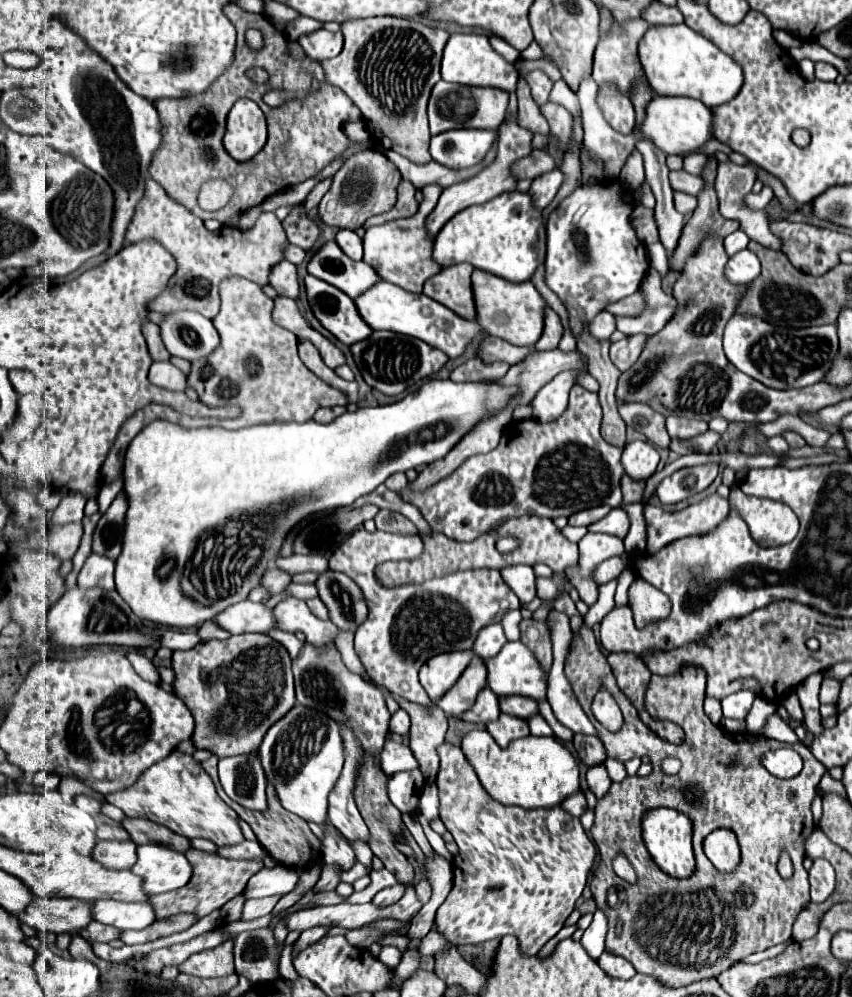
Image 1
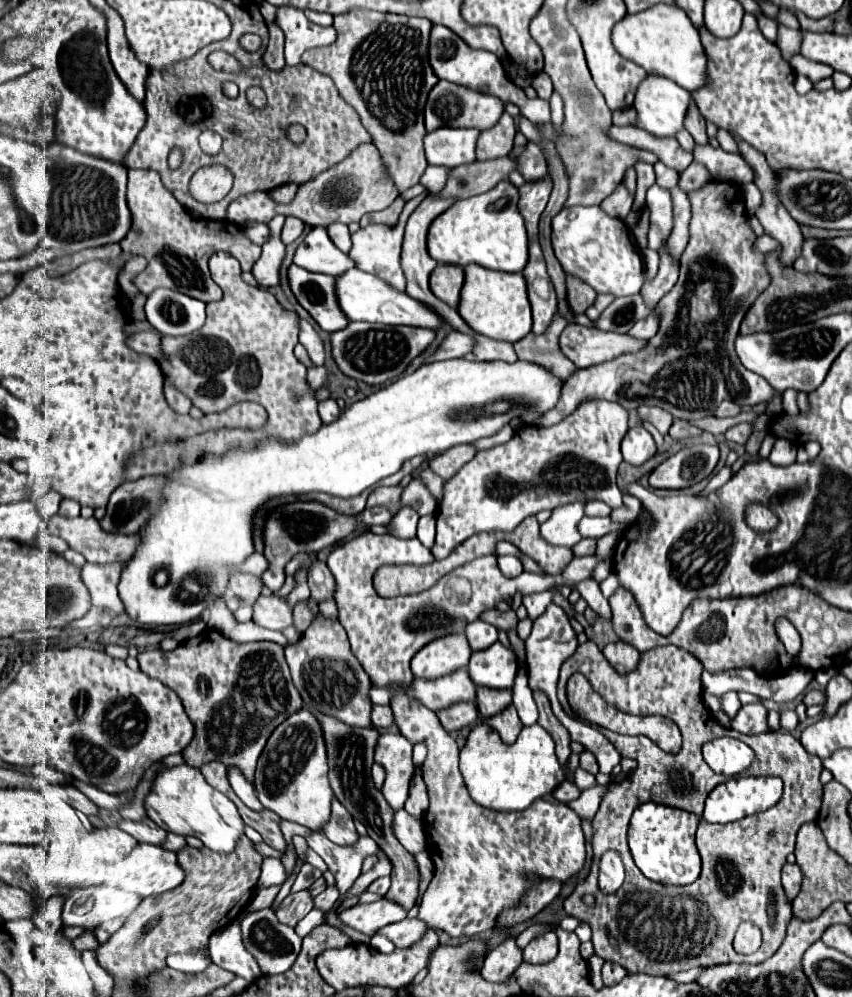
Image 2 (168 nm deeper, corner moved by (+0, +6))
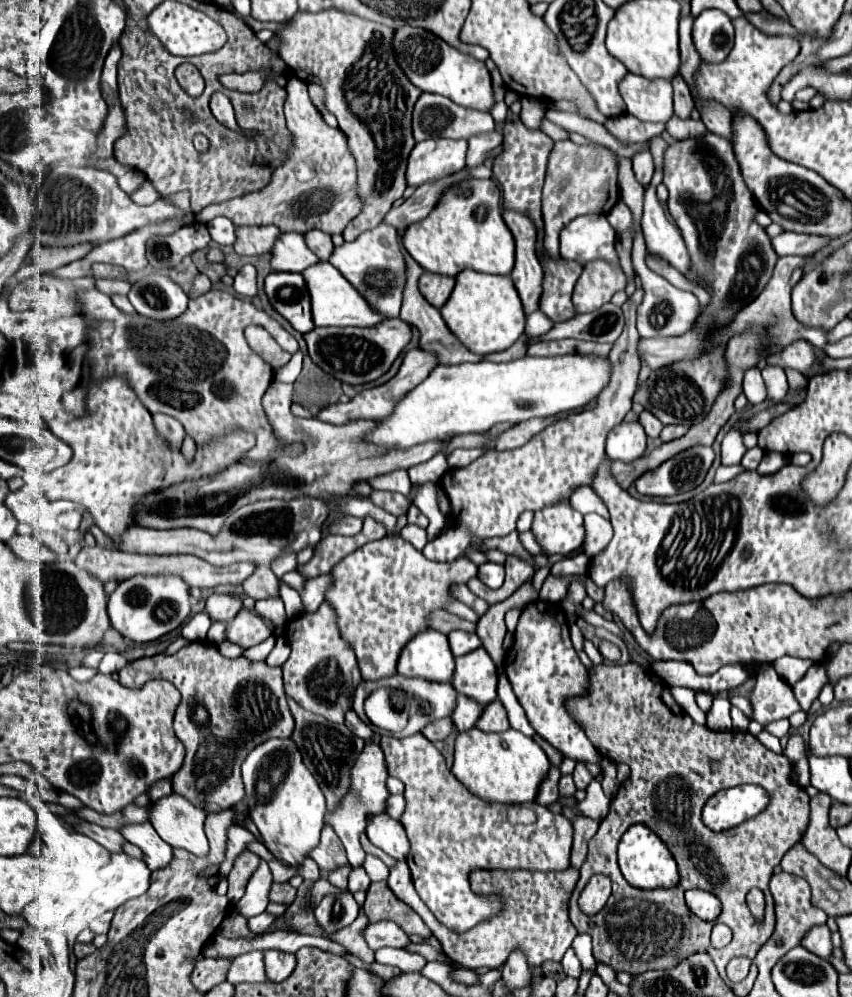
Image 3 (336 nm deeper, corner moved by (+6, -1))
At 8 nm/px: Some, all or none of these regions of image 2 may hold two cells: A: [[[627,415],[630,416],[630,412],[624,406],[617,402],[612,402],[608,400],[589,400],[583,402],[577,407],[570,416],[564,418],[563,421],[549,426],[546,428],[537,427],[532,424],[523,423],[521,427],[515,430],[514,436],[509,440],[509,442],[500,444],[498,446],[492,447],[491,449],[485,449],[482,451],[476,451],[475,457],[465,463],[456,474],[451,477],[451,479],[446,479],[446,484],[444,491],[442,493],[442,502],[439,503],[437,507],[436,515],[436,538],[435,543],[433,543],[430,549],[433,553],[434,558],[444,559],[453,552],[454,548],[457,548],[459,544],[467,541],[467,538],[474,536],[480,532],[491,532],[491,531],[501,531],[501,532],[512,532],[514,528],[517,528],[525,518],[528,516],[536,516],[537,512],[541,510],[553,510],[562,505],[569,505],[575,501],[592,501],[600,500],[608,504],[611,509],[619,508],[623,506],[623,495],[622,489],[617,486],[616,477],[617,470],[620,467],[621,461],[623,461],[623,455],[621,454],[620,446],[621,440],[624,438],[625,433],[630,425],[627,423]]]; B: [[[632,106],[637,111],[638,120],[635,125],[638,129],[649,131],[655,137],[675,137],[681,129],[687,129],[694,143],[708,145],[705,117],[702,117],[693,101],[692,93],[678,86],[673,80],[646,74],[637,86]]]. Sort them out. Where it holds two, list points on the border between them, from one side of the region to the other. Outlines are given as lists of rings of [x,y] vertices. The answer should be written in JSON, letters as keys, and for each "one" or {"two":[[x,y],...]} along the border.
{"A":"one","B":{"two":[[692,99],[684,115],[684,128]]}}

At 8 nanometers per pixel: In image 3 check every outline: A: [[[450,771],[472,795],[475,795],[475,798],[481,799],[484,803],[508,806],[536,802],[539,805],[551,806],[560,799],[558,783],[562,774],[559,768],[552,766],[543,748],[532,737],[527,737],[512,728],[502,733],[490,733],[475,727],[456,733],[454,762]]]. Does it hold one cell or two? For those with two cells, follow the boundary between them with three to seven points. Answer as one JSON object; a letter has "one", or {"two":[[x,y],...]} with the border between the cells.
{"A":{"two":[[552,766],[538,788],[536,801]]}}

